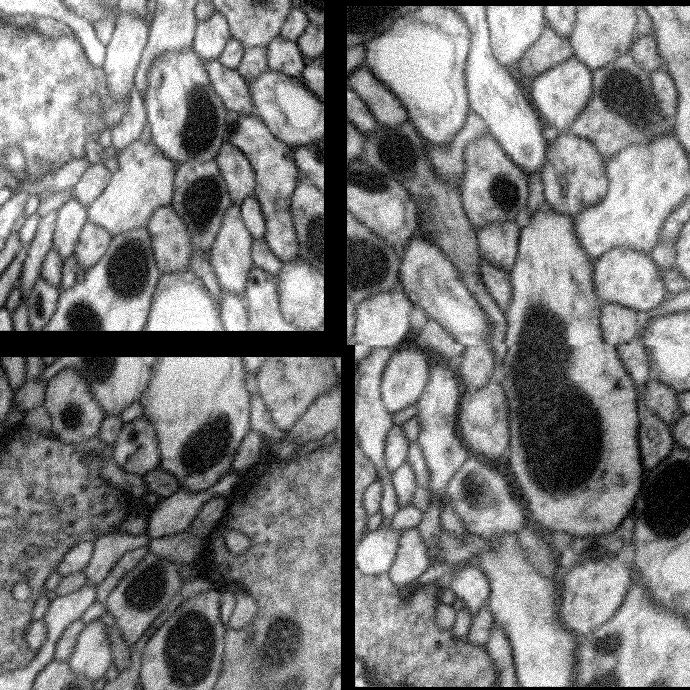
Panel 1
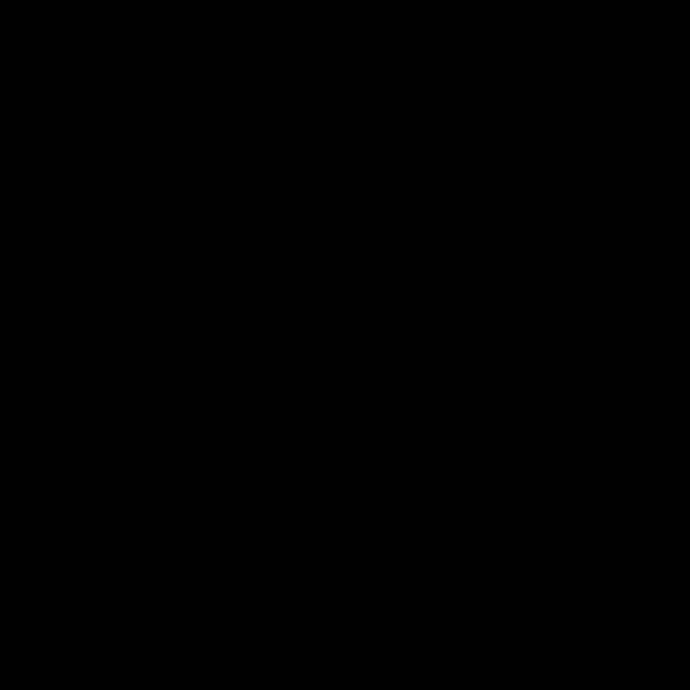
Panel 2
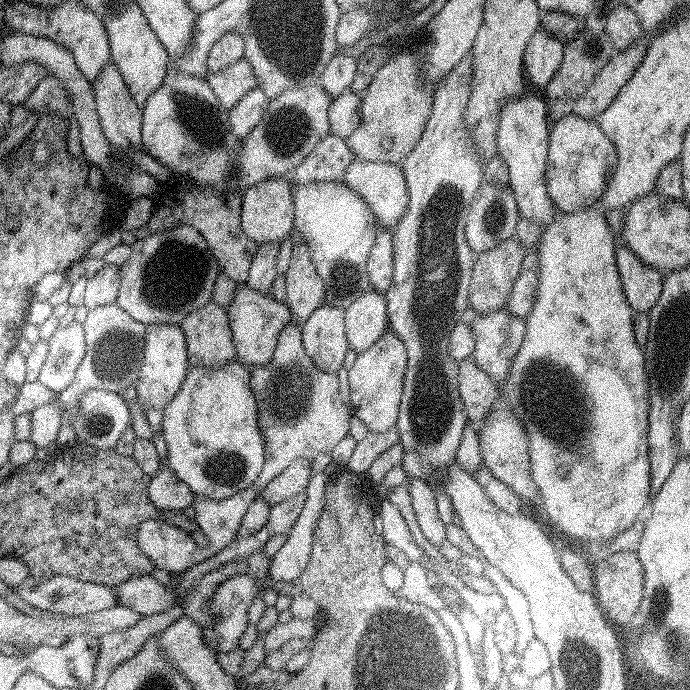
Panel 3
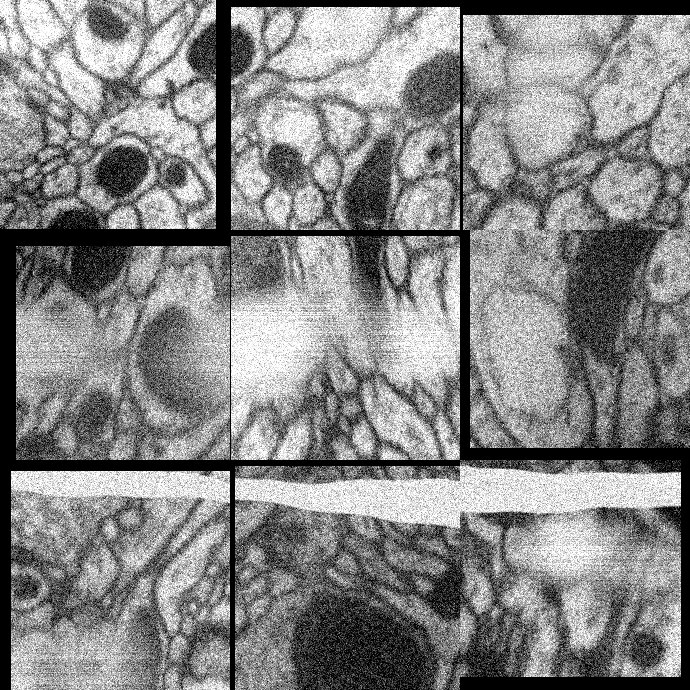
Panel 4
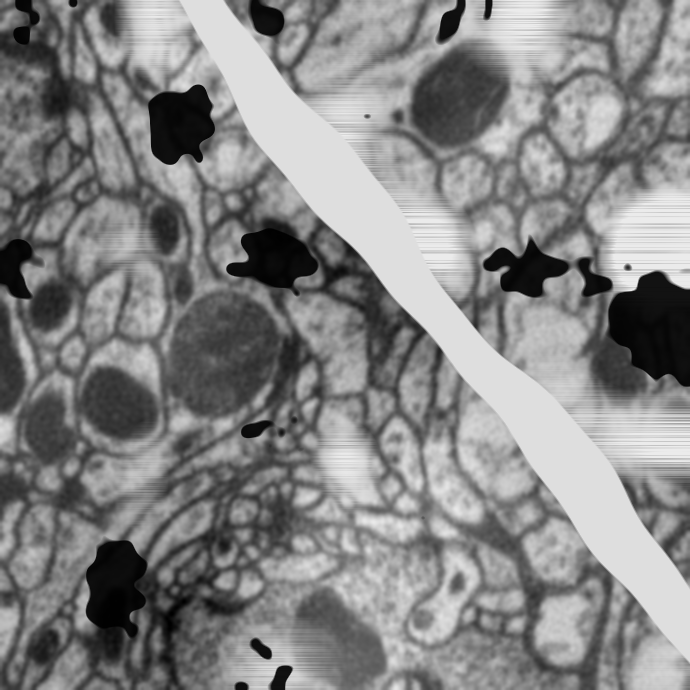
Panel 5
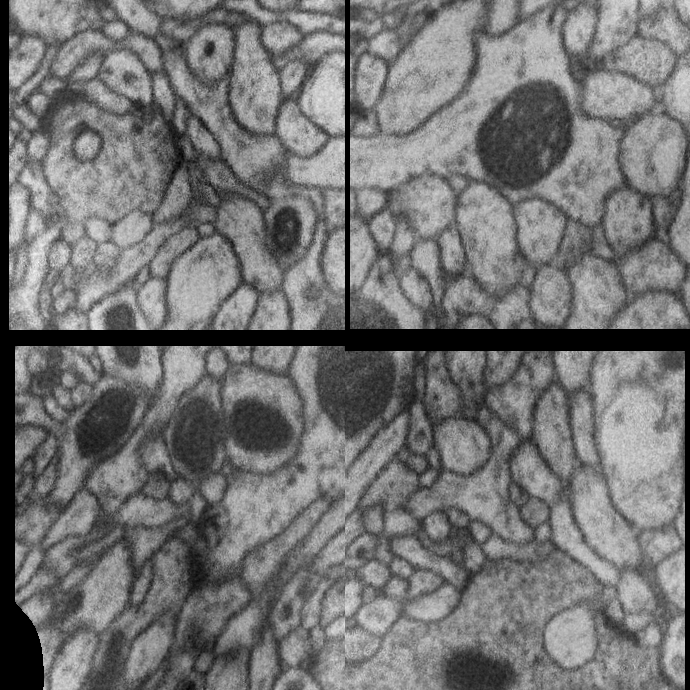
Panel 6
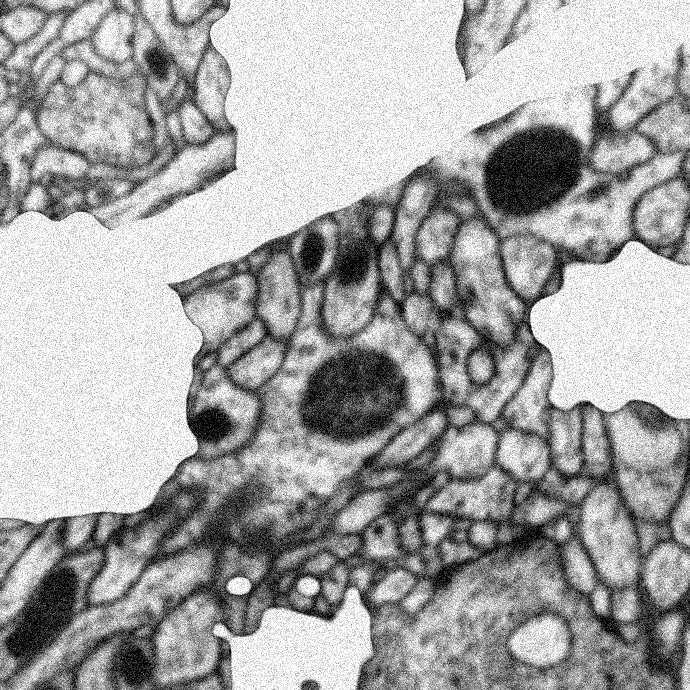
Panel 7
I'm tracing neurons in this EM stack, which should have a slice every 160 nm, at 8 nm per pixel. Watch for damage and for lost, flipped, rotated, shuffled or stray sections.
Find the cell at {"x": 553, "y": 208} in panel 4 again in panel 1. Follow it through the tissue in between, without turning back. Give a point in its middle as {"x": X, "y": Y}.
{"x": 618, "y": 322}

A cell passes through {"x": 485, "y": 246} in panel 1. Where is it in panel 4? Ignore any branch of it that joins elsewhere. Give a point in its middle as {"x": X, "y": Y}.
{"x": 422, "y": 214}

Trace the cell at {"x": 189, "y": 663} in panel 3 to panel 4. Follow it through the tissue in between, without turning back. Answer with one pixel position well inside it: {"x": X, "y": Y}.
{"x": 183, "y": 572}

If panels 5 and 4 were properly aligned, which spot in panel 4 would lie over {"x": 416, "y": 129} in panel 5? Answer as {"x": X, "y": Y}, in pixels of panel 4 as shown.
{"x": 381, "y": 117}

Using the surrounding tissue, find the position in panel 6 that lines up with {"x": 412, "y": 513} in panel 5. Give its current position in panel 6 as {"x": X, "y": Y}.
{"x": 555, "y": 537}

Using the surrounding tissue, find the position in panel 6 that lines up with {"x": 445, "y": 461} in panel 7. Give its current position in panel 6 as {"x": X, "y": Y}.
{"x": 427, "y": 451}

